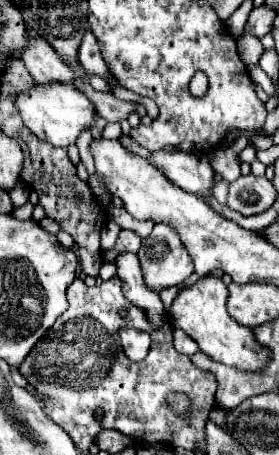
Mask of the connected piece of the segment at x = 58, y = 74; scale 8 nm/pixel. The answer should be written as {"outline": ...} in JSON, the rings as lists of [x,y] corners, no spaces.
{"outline":[[[30,37],[22,61],[36,83],[74,83],[70,67],[52,51],[52,45],[40,37]]]}

